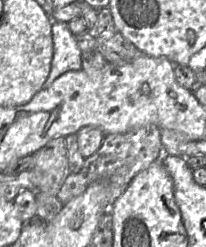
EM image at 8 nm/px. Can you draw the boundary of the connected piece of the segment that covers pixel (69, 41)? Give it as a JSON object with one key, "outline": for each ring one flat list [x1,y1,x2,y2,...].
{"outline":[[53,21,52,37,54,54,50,74,44,88,49,88,62,74,82,69,82,51,77,44,76,37,70,31,68,23]]}

